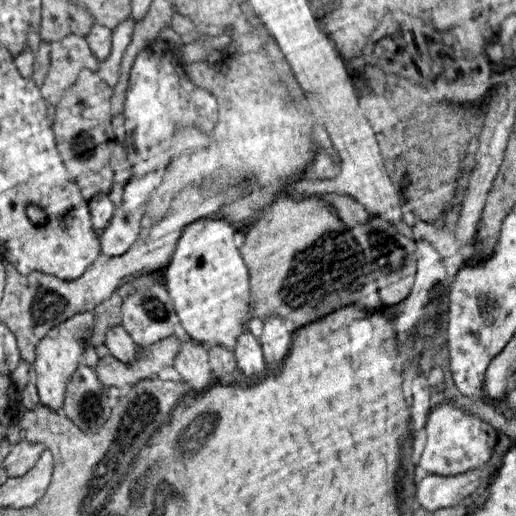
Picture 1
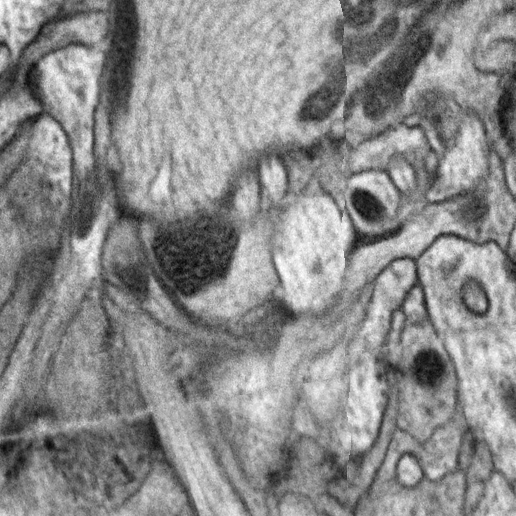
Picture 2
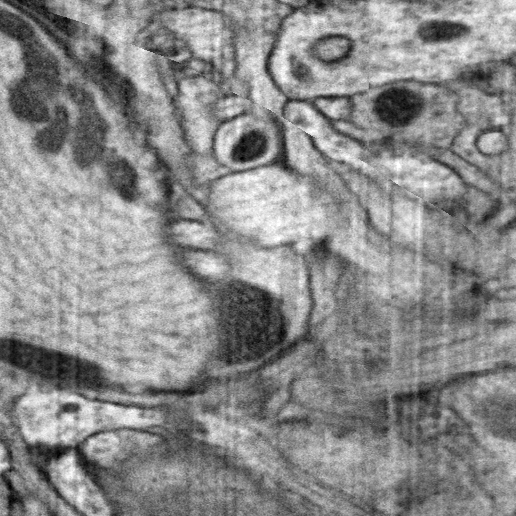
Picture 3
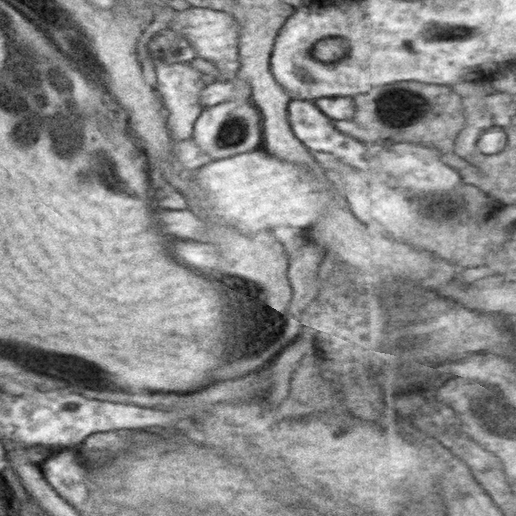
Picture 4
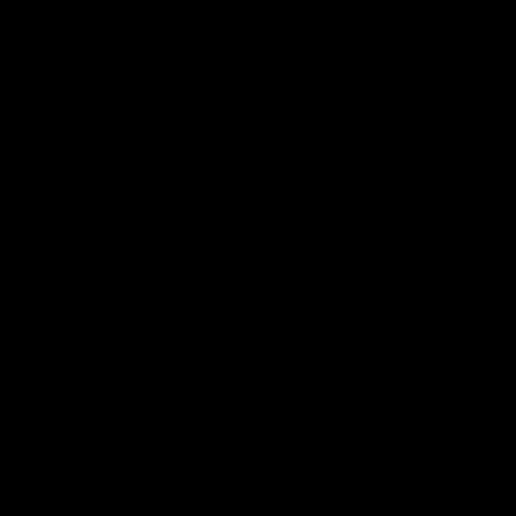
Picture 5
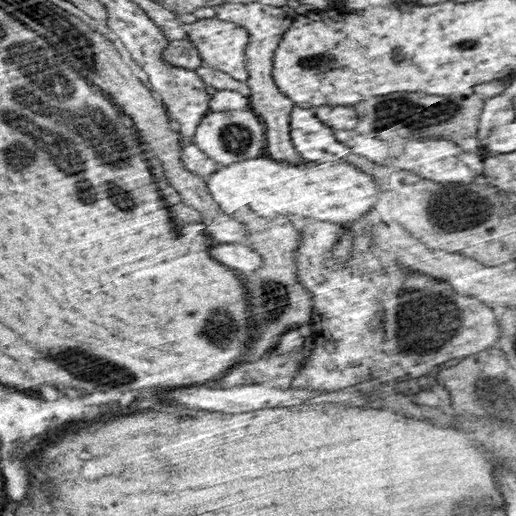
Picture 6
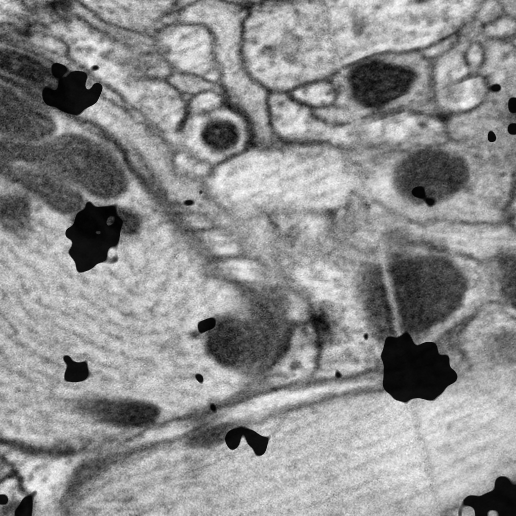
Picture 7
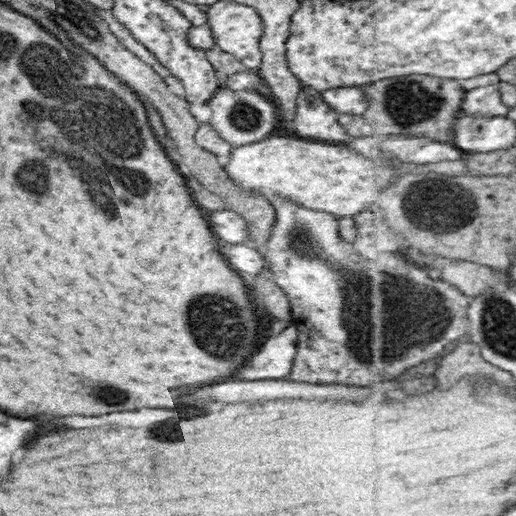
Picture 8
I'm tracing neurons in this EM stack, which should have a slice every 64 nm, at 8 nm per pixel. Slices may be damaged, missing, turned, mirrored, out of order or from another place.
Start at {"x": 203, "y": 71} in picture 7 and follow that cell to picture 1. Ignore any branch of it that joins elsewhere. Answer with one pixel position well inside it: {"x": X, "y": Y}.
{"x": 57, "y": 354}

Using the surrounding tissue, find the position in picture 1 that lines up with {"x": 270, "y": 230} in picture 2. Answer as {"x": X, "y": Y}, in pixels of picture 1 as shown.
{"x": 248, "y": 296}

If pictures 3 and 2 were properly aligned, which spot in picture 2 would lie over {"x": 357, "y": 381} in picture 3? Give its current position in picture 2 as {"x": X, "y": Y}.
{"x": 159, "y": 375}

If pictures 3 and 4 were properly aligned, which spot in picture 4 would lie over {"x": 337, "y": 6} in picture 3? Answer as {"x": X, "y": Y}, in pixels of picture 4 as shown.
{"x": 338, "y": 7}

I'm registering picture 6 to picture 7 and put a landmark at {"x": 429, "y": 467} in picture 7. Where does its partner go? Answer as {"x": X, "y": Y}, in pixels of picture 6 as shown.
{"x": 391, "y": 493}

